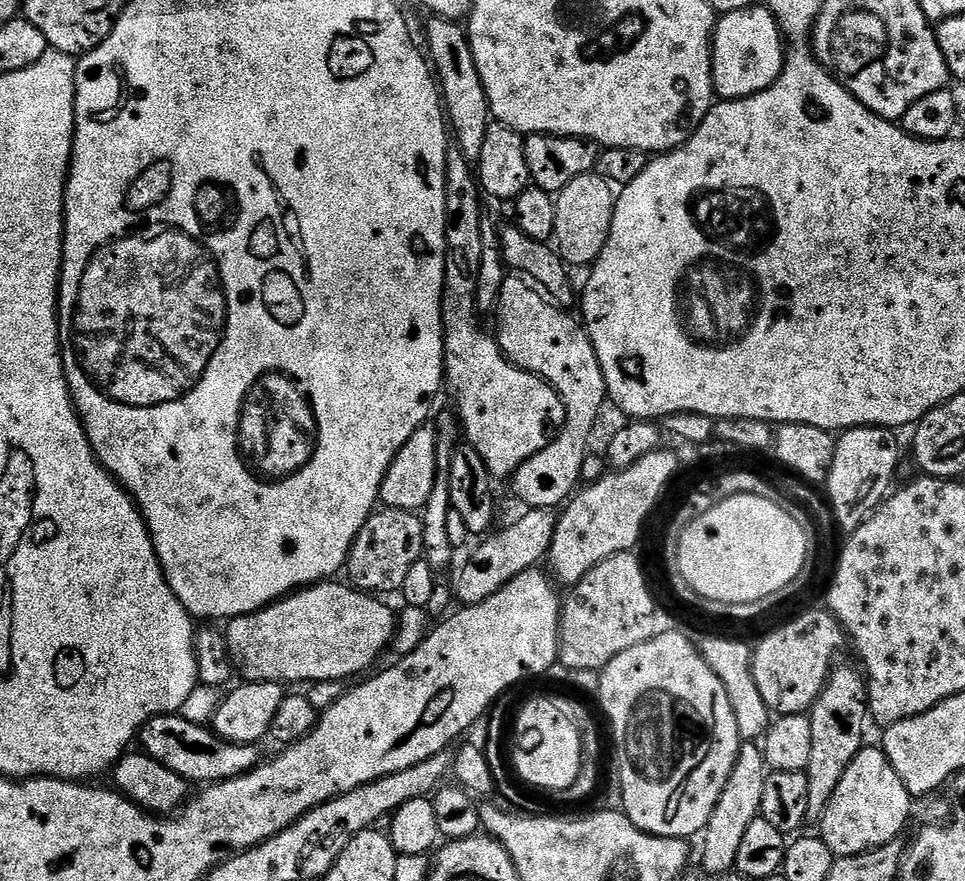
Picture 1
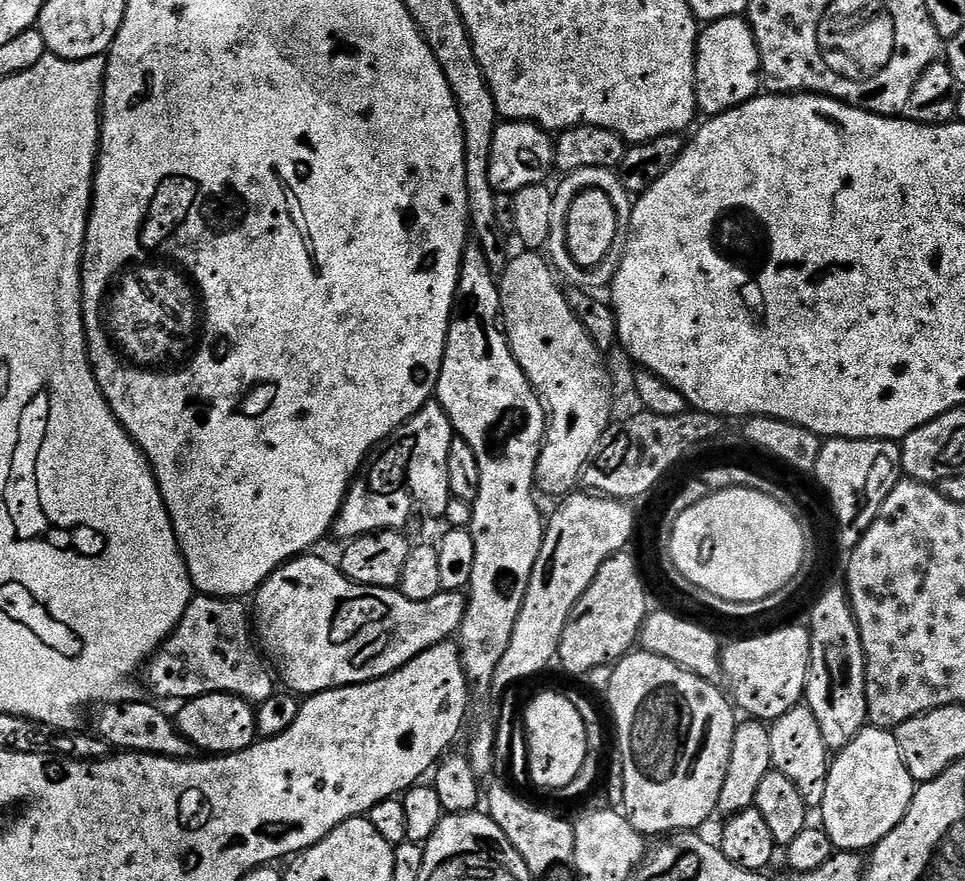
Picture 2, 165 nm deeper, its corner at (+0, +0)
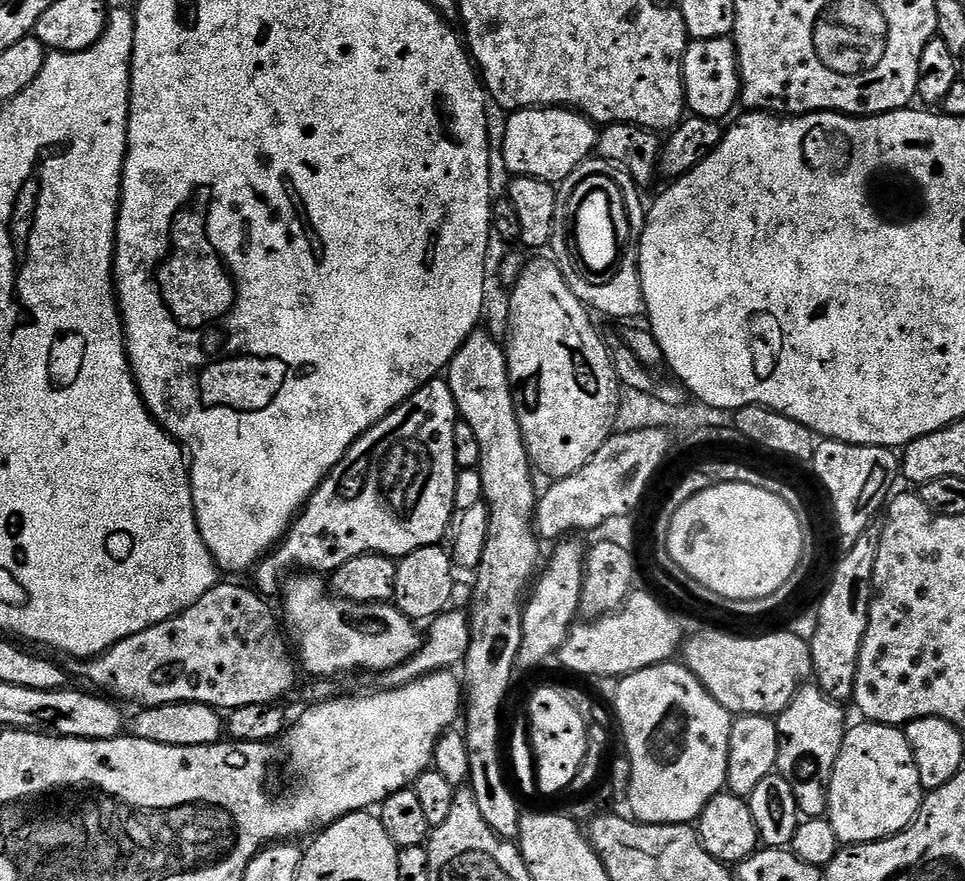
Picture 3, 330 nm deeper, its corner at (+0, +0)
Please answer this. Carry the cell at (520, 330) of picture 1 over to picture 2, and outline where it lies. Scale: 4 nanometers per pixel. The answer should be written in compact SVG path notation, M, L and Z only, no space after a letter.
M524 250L521 253L521 256L513 255L506 270L498 276L502 327L518 366L522 366L528 381L546 401L550 413L550 427L536 467L537 489L543 495L545 492L548 496L563 498L581 483L584 467L591 460L592 453L600 447L600 439L613 419L612 380L604 369L601 349L596 347L582 322L578 322L576 311L569 306L565 289L560 289L561 281L551 263L539 251Z

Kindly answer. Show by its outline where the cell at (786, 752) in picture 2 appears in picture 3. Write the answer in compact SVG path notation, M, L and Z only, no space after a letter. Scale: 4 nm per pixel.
M808 682L796 691L786 710L782 710L780 715L775 717L776 729L780 735L776 772L782 778L786 778L786 782L790 782L790 790L794 793L794 802L801 817L820 818L828 811L828 779L832 776L838 750L842 750L846 731L844 712L840 708L843 707L837 701L831 700L815 683Z

